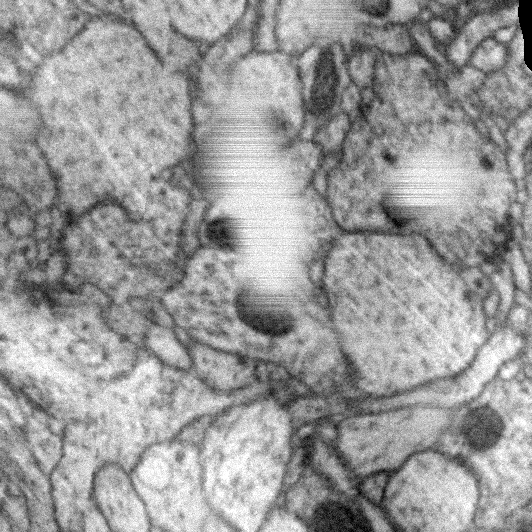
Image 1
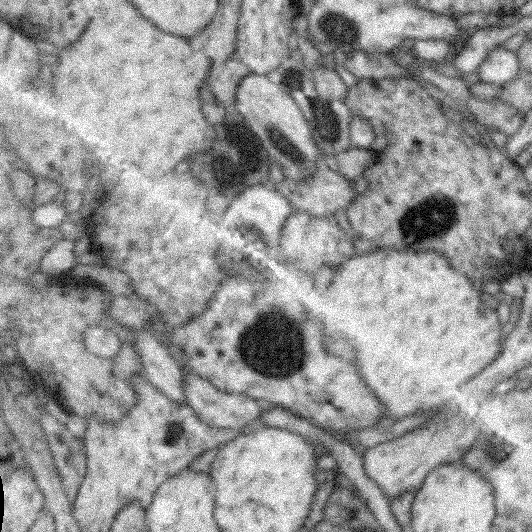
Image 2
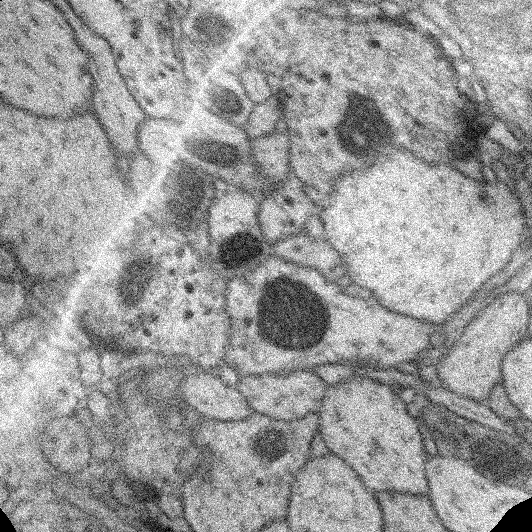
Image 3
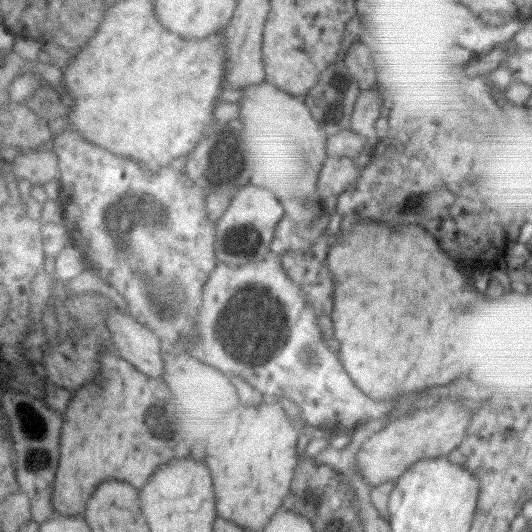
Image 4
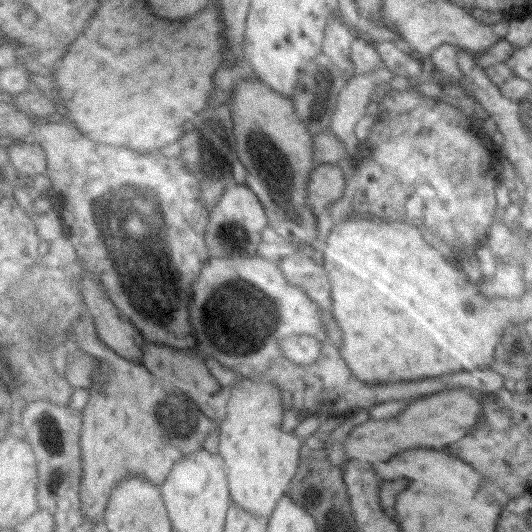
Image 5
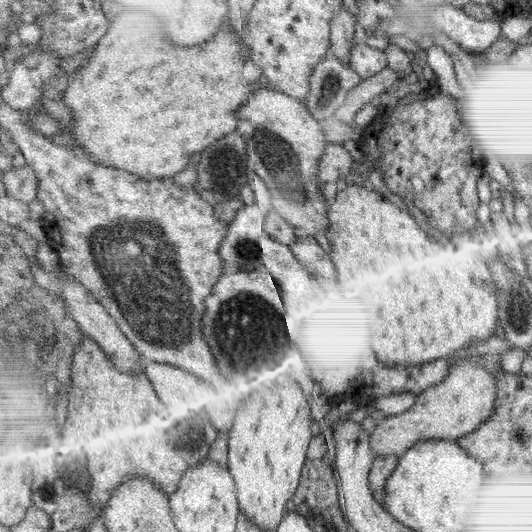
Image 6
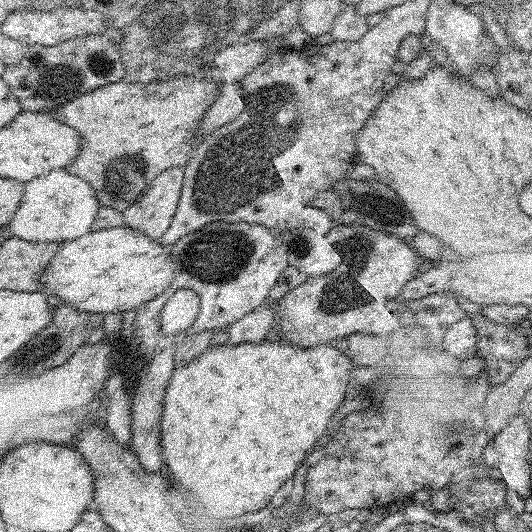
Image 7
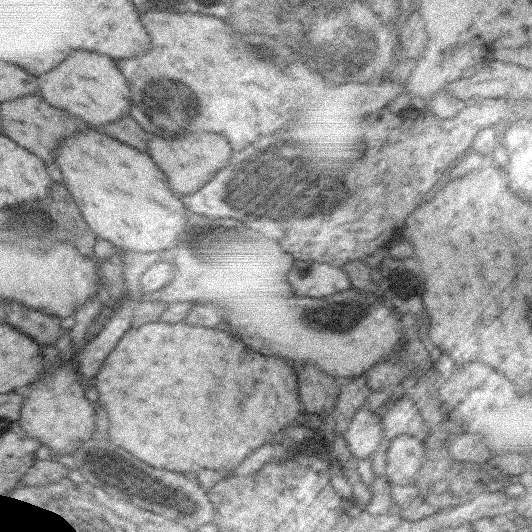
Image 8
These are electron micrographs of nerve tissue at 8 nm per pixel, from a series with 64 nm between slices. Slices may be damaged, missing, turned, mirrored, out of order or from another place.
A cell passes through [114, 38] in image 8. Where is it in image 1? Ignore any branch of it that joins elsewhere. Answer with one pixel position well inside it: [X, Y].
[129, 519]

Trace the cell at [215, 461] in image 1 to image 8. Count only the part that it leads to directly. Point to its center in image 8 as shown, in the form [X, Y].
[122, 195]

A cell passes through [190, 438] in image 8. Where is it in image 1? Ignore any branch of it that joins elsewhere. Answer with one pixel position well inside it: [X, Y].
[407, 318]

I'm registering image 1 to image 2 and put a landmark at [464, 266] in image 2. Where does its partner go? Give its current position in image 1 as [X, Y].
[451, 246]

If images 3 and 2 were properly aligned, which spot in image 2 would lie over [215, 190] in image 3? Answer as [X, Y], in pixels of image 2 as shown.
[267, 177]

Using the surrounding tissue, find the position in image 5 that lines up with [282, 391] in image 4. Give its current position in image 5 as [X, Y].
[269, 379]

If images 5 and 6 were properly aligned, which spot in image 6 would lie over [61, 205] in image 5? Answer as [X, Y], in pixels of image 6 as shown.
[54, 236]

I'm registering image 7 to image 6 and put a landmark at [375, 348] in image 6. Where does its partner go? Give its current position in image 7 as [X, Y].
[173, 368]

